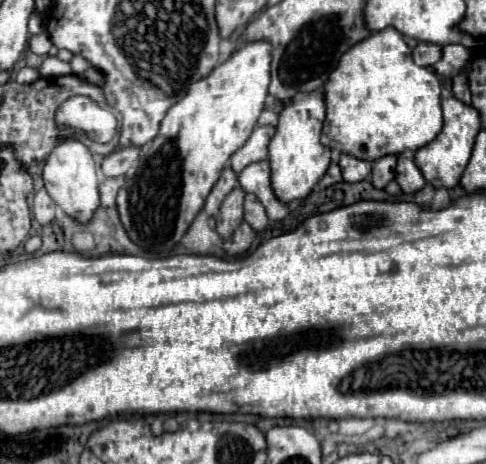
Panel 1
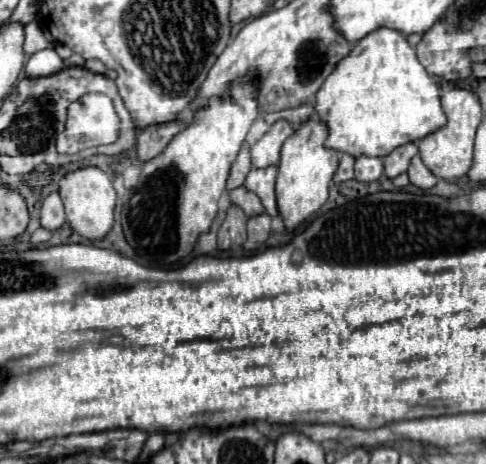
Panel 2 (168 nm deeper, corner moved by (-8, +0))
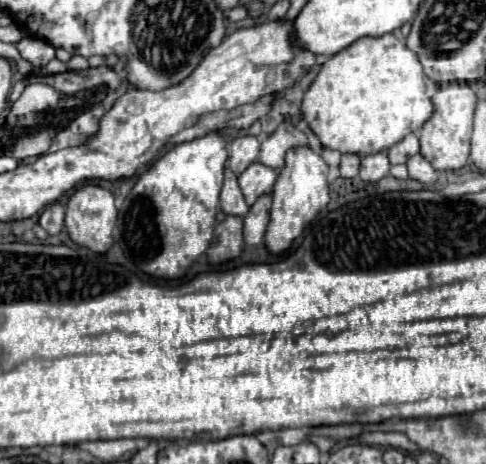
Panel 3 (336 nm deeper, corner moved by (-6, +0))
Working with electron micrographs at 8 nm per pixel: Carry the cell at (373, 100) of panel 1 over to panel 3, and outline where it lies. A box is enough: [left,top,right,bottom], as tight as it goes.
[302,33,434,155]

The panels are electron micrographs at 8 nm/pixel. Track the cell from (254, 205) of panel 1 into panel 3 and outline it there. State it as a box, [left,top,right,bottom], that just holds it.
[220,171,250,217]

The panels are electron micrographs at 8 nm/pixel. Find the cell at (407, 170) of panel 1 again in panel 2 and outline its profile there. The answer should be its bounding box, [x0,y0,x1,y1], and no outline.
[408,155,438,189]

